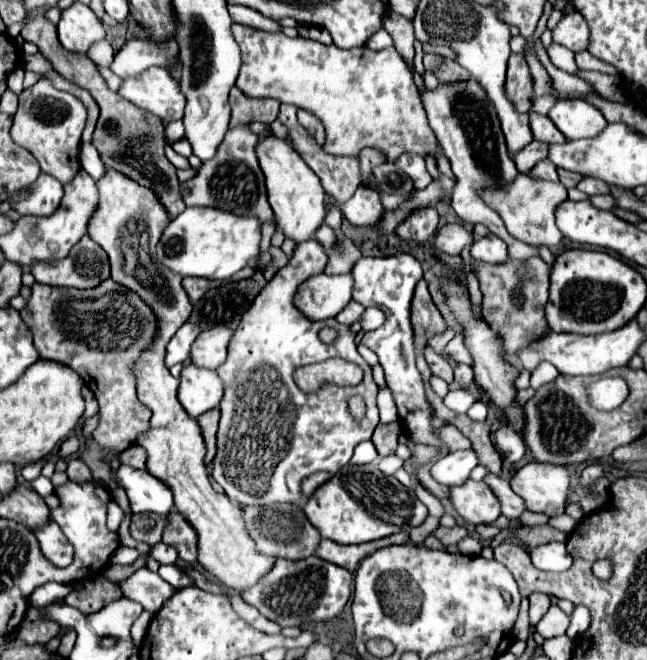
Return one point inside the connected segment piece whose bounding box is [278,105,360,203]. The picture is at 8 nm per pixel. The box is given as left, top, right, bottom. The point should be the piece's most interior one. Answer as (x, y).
(340, 176)

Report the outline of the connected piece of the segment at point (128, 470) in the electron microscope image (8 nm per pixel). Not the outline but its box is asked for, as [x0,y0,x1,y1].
[116,465,174,517]

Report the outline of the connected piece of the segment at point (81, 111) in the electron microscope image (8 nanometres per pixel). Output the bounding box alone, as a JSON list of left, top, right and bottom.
[10,79,86,183]

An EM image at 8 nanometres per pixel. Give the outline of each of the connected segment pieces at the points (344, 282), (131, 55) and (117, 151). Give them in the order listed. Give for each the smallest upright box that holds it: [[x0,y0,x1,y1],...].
[[294,273,354,321],[110,39,178,79],[22,17,186,217]]

